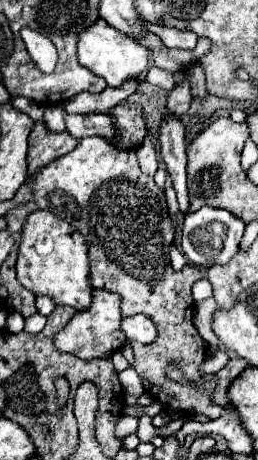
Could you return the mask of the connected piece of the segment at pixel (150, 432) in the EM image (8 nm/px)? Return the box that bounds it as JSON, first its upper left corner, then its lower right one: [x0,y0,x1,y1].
[137,415,157,442]

